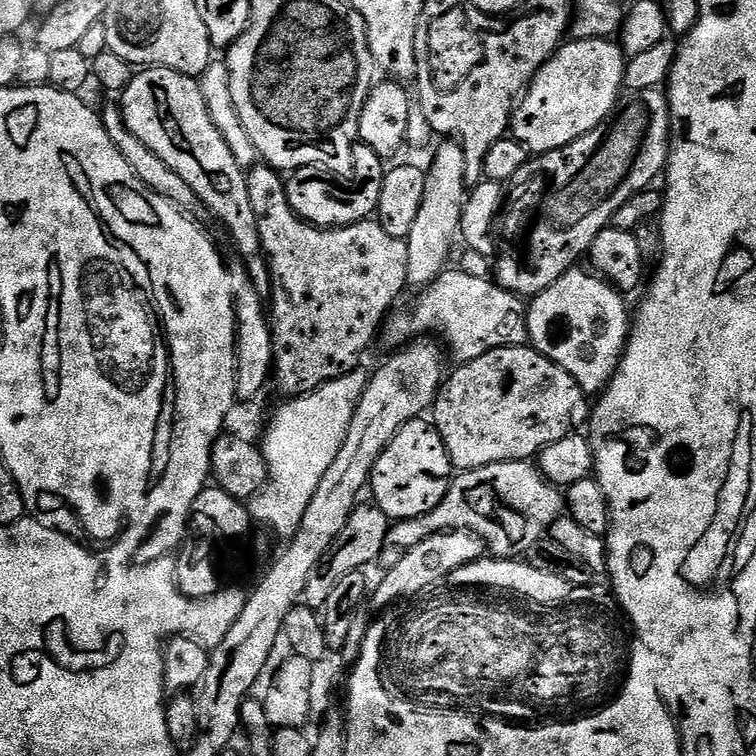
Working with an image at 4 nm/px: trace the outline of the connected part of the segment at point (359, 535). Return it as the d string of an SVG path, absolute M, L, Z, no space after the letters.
M361 503L352 511L342 534L338 534L328 553L320 560L320 565L310 574L302 597L303 603L308 607L315 610L323 609L324 603L330 598L330 593L334 591L334 586L338 586L338 582L342 582L346 574L367 569L367 564L381 559L390 521L388 515L376 507L375 503L367 503Z

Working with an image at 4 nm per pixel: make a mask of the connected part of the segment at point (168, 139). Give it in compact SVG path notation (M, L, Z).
M169 68L140 70L122 93L122 100L124 124L130 134L134 134L142 146L154 150L154 154L158 154L158 158L178 174L178 178L184 179L201 205L212 208L213 214L236 239L236 248L244 255L243 263L252 284L260 291L261 297L271 297L272 270L260 245L258 218L250 202L246 168L236 161L226 138L222 138L218 126L214 126L206 98L202 98L199 79Z

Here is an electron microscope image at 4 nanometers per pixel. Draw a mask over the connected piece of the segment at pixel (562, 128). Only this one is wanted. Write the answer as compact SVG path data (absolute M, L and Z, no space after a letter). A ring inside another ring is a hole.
M569 39L541 66L532 85L521 96L512 116L511 135L532 154L565 148L617 111L621 103L620 91L623 93L626 88L625 71L624 49L615 39Z

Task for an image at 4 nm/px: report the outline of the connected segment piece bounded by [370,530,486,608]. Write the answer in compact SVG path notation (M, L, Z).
M453 530L451 532L436 532L428 536L418 546L414 546L399 562L387 569L388 573L380 580L380 585L370 592L370 604L376 608L388 608L407 596L416 596L423 588L436 584L447 578L451 572L467 569L475 560L483 560L486 556L486 545L483 538L473 532Z

